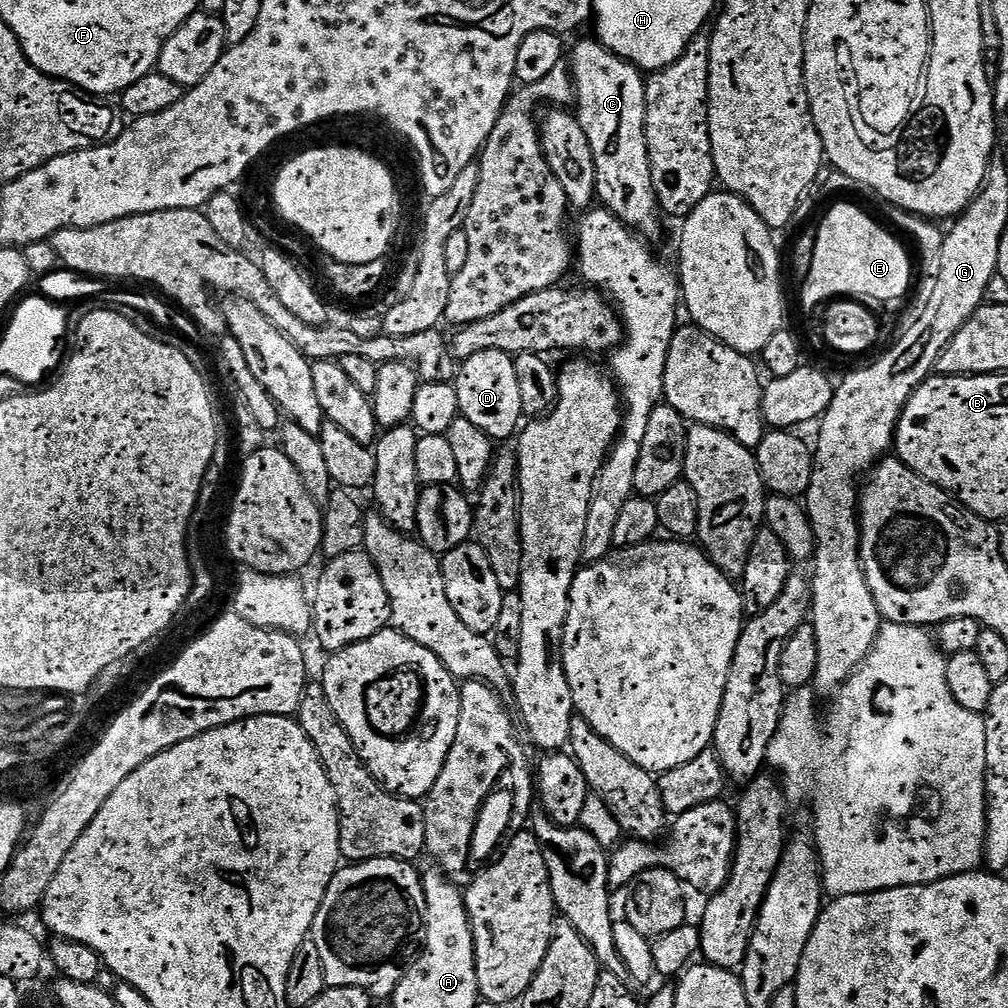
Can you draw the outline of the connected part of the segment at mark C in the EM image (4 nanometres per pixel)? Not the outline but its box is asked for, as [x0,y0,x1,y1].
[570,38,661,238]

